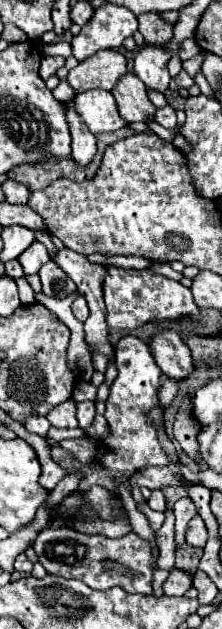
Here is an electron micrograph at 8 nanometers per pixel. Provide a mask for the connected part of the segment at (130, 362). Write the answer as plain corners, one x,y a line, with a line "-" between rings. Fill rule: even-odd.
124,337
116,345
114,357
116,357
116,367
118,367
118,377
110,385
110,395
106,399
106,413
104,413
104,417
108,421
108,427
110,427
110,433
108,433
106,439
102,439
102,445
98,445
98,451
96,451
94,459
88,465
84,465
72,453
62,451
58,445
50,445
50,457
62,469
66,469
66,473
74,473
74,471
82,473
82,479
80,479
80,485
78,485
80,493
86,493
92,485
100,485
100,487
110,491
112,503
114,503
112,505
112,519
92,519
90,523
80,521
80,519
70,519
70,521
66,521
66,525
70,525
78,533
104,535
104,537
110,537
110,539
124,537
126,533
132,531
128,515
122,509
122,499
120,499
120,493
118,493
120,485
124,485
126,489
132,489
130,477
136,471
140,471
142,467
148,467
148,465
164,467
172,461
170,455
162,449
162,445
158,441
156,423
150,417
152,409
162,407
162,403
158,399
162,371
156,365
148,345
142,343
136,337

